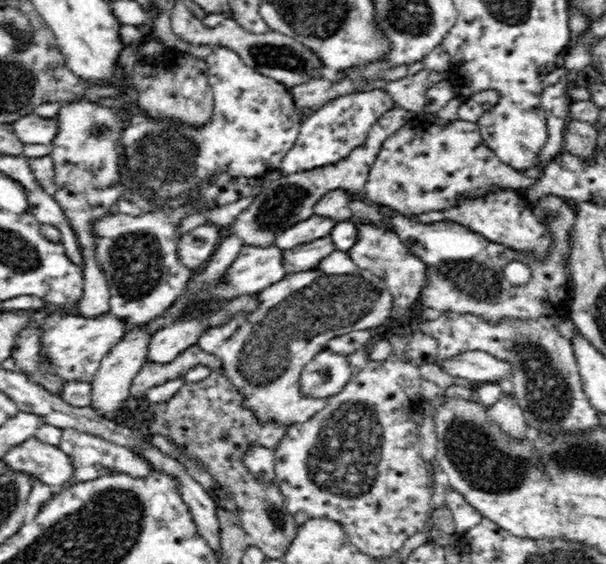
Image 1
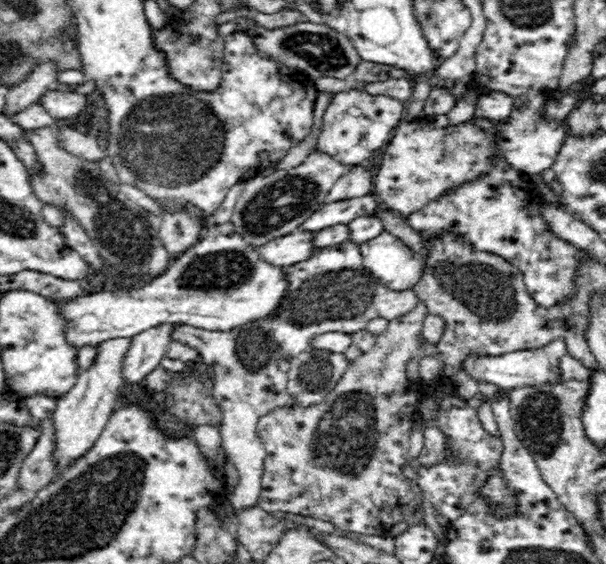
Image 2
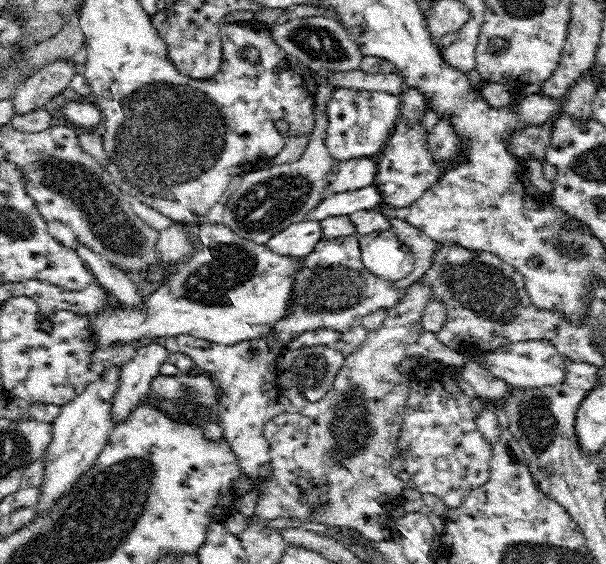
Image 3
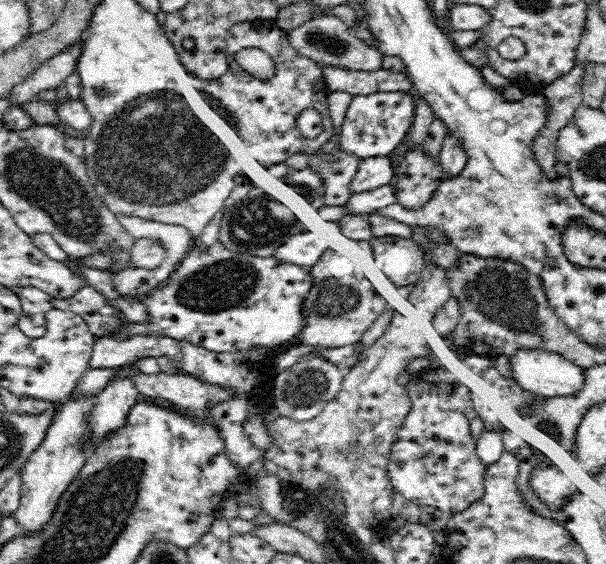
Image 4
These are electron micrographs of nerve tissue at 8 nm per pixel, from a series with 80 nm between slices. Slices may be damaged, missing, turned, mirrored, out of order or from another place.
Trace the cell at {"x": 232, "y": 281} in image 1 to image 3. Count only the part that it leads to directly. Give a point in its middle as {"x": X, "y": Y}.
{"x": 299, "y": 240}

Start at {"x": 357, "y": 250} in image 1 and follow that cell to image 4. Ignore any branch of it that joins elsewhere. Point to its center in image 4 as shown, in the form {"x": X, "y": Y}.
{"x": 402, "y": 262}

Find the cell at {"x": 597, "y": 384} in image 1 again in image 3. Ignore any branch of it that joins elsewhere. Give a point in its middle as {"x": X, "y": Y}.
{"x": 596, "y": 419}

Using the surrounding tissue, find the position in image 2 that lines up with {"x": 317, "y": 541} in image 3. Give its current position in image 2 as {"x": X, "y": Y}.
{"x": 313, "y": 534}

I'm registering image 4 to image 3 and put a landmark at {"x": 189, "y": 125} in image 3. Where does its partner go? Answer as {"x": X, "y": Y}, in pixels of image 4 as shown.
{"x": 188, "y": 137}

